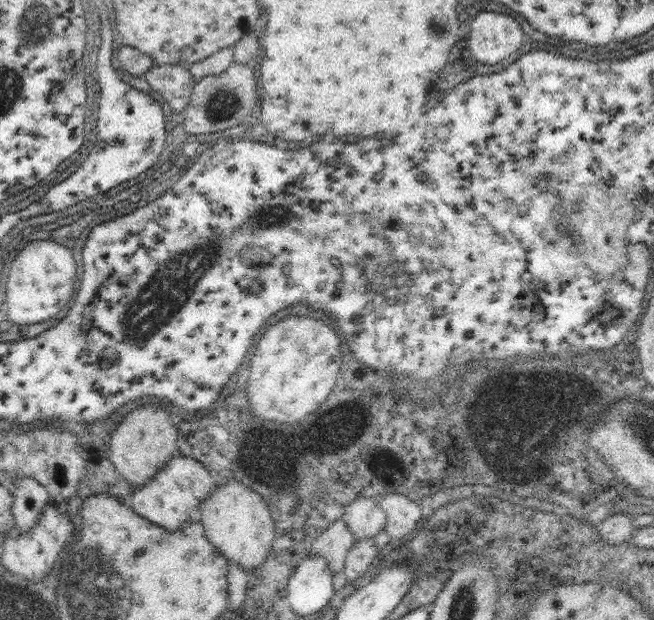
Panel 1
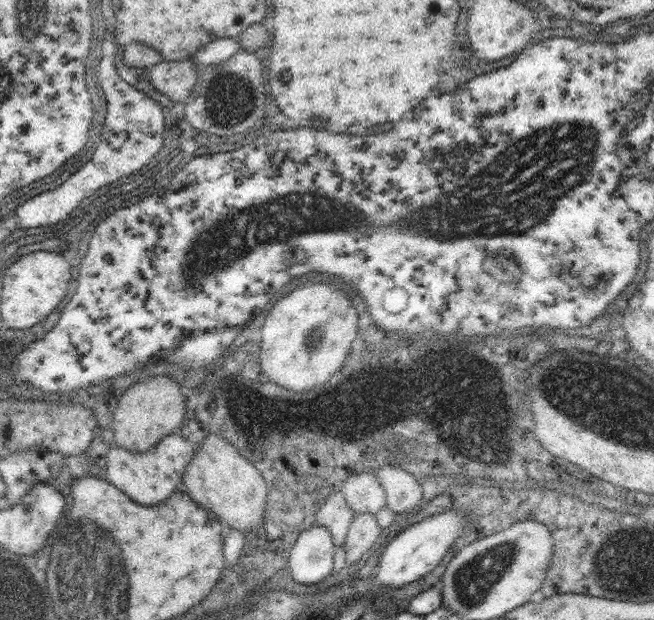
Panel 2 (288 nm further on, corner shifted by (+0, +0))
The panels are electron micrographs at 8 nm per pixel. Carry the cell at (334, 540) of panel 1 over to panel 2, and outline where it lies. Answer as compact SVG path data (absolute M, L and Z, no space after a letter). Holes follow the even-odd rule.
M335 492L335 494L327 496L323 506L317 510L315 526L325 528L331 534L333 548L339 550L345 544L345 536L347 536L347 530L349 530L353 518L355 518L355 512L347 506L343 494Z

